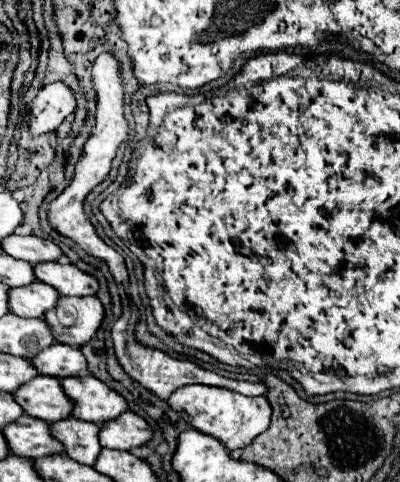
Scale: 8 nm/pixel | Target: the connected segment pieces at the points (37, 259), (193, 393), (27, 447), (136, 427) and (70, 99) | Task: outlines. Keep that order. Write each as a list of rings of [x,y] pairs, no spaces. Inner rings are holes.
[[[11,235],[1,239],[1,247],[7,255],[15,259],[29,261],[33,265],[37,263],[47,263],[47,261],[59,261],[63,257],[63,251],[59,245],[55,245],[49,239],[41,239],[35,235],[21,237],[21,235]]]
[[[185,385],[169,397],[169,405],[175,411],[185,411],[189,415],[187,421],[195,429],[217,437],[221,443],[225,443],[229,451],[241,449],[247,443],[251,443],[257,435],[261,435],[269,427],[271,413],[273,413],[269,399],[265,395],[245,397],[229,389],[217,389],[211,385]]]
[[[29,415],[9,423],[3,427],[3,435],[9,443],[9,449],[13,455],[19,457],[49,457],[49,455],[61,455],[65,453],[65,447],[61,441],[57,441],[51,433],[51,423],[33,419]]]
[[[133,411],[121,413],[117,419],[107,421],[101,427],[101,445],[107,449],[129,451],[133,447],[149,443],[151,437],[153,437],[151,425]]]
[[[61,81],[45,85],[33,105],[31,119],[27,121],[33,135],[41,135],[47,131],[55,131],[65,117],[69,117],[77,109],[77,97],[73,89]]]

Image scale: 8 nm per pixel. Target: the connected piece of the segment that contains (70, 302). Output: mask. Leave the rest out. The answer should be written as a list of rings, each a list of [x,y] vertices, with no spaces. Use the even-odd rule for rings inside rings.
[[[61,297],[45,315],[59,343],[81,347],[91,341],[105,319],[103,303],[97,297]]]

